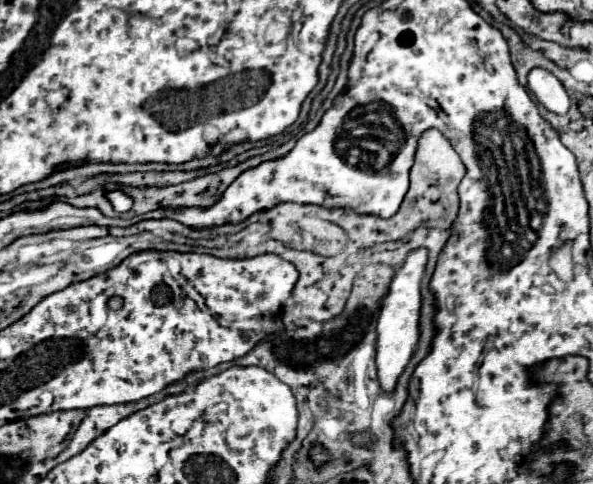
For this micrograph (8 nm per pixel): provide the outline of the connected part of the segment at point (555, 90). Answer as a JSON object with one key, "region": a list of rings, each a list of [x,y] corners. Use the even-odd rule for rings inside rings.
{"region":[[[534,67],[528,73],[528,87],[536,95],[536,99],[552,113],[564,115],[570,107],[570,97],[562,83],[546,69]]]}

